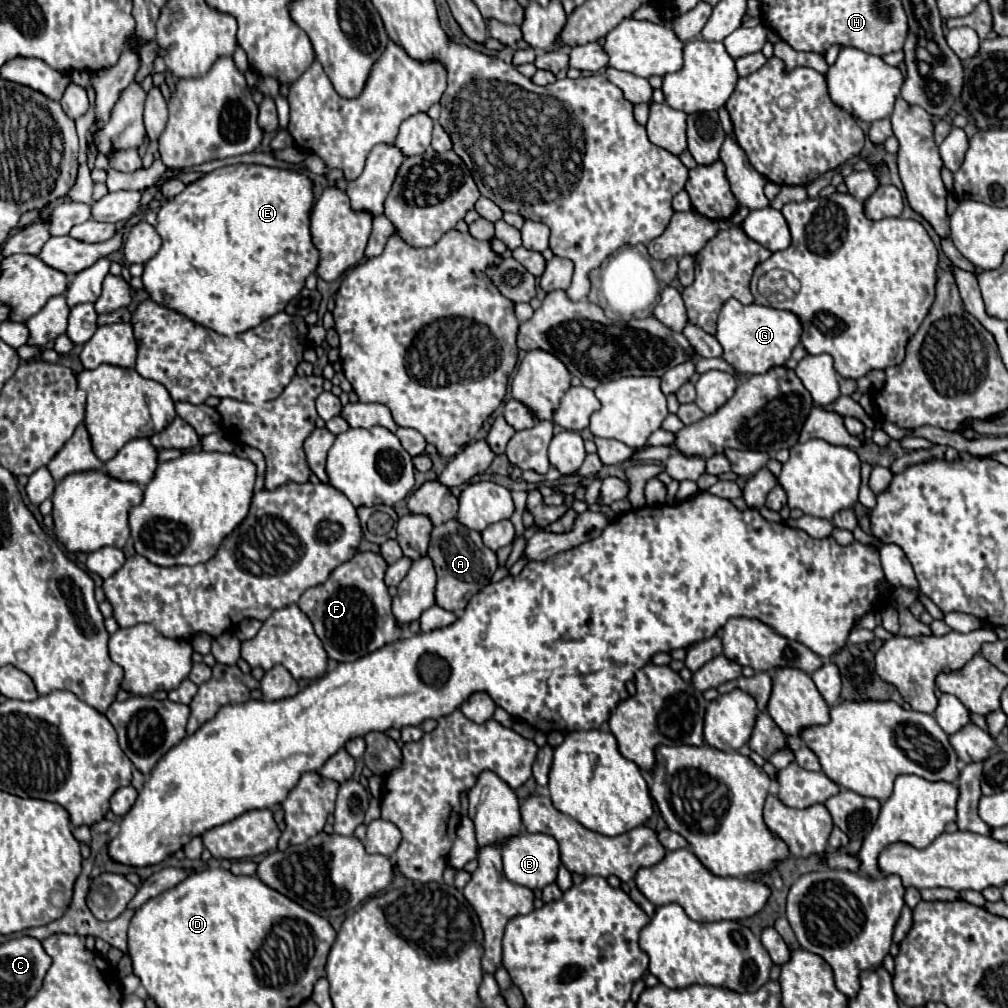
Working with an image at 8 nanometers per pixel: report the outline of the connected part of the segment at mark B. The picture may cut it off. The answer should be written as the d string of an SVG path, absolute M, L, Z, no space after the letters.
M518 833L514 837L504 839L502 843L502 861L504 875L516 883L530 889L542 889L548 883L556 881L556 873L560 867L560 851L554 837L544 833Z

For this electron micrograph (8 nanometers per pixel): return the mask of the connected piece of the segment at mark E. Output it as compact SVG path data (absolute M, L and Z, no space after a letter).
M224 165L204 177L200 177L198 181L190 183L180 195L176 195L174 199L170 199L166 205L162 205L160 209L160 219L156 225L158 235L162 237L162 247L160 251L144 265L144 287L150 293L150 297L158 303L158 305L166 305L170 309L176 309L180 313L184 313L188 319L202 323L204 327L218 331L222 335L232 335L232 333L242 333L248 331L256 325L260 325L264 319L284 311L284 307L302 291L306 279L310 273L314 273L318 269L320 263L320 251L316 249L316 245L312 243L312 233L310 233L310 209L314 203L314 183L310 177L298 173L298 171L290 171L290 169L280 169L280 167L266 167L266 165Z

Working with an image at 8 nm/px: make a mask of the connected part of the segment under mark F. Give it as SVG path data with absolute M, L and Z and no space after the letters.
M372 551L356 553L350 561L338 565L324 583L320 583L316 587L310 587L302 593L302 597L298 601L298 607L312 621L316 635L324 643L328 659L334 659L334 661L340 661L340 663L342 661L356 661L356 659L388 645L388 643L394 643L394 641L402 639L404 631L402 631L400 623L396 621L396 617L392 613L392 597L390 597L388 587L384 583L386 569L388 569L388 563L378 553L372 553Z

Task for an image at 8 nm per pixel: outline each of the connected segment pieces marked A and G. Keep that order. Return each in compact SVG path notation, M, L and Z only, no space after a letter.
M456 519L434 527L428 555L432 557L436 575L438 575L436 605L440 605L442 609L448 609L452 613L464 611L470 597L490 583L490 577L498 567L496 553L482 543L480 533L460 525Z
M728 299L722 305L718 317L718 331L716 339L724 349L724 359L740 373L754 375L754 373L768 373L774 367L784 365L792 349L800 343L802 325L800 319L792 311L772 309L764 305L742 305L736 299Z

